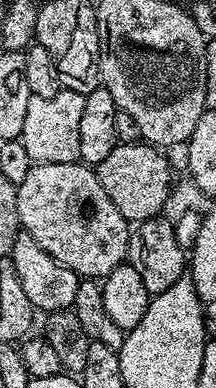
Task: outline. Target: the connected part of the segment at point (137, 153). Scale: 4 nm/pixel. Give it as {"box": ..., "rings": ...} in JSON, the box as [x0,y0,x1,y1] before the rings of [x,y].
{"box":[96,142,170,222],"rings":[[[119,142],[96,166],[100,186],[104,186],[104,194],[112,198],[112,206],[124,214],[124,218],[131,222],[147,220],[159,215],[163,211],[166,199],[170,196],[170,164],[166,161],[167,153],[159,150],[155,145],[145,142],[126,144]]]}

